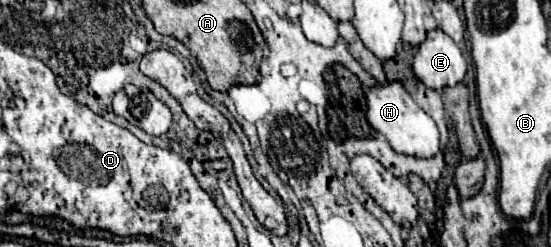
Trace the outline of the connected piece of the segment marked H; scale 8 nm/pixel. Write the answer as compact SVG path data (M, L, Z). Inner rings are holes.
M400 81L374 85L366 93L368 99L368 123L382 133L394 151L404 155L416 155L416 157L434 157L438 153L438 127L430 115L426 115L416 101L410 97L410 93L402 87Z

